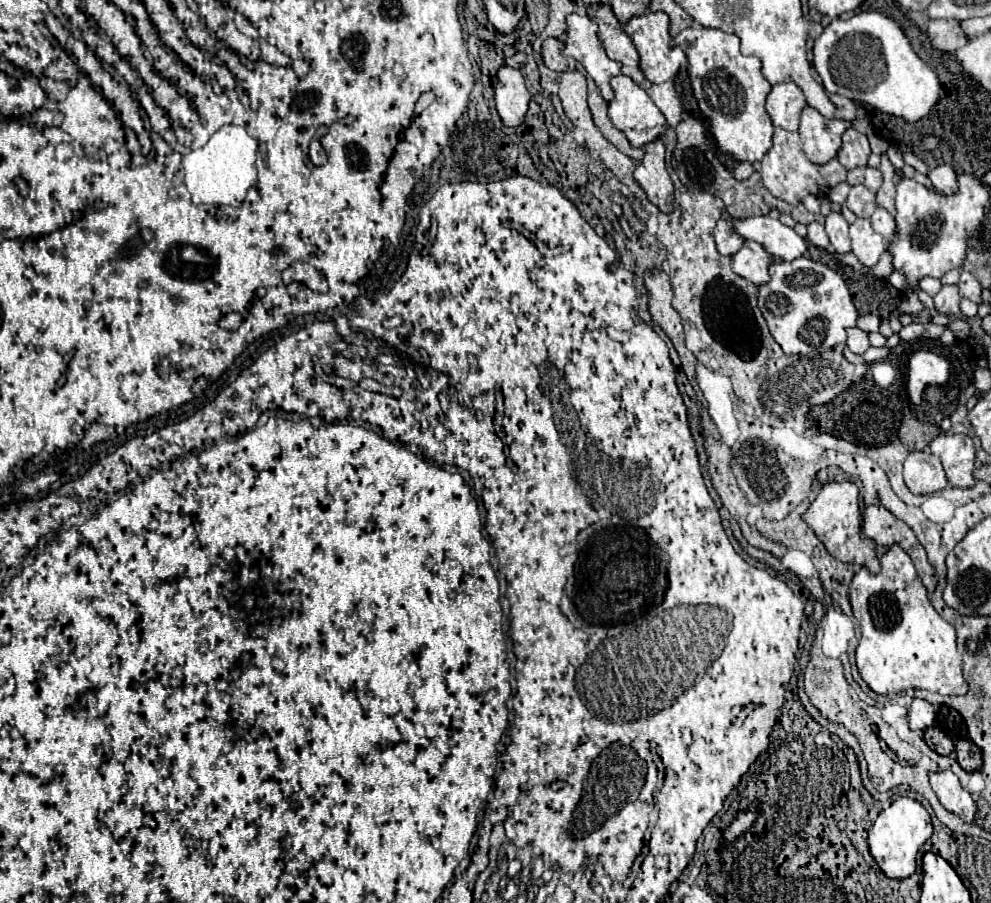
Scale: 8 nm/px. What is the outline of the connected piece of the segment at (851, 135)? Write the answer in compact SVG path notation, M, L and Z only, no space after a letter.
M846 128L842 134L842 148L838 150L838 162L846 170L854 170L860 166L866 166L870 154L870 146L864 134L860 134L856 128Z

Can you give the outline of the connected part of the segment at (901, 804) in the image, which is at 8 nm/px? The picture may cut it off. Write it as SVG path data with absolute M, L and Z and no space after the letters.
M898 798L892 802L888 810L882 810L868 832L870 854L876 860L878 868L894 880L902 880L914 874L916 870L916 854L924 846L924 842L932 836L932 822L926 808L912 798Z

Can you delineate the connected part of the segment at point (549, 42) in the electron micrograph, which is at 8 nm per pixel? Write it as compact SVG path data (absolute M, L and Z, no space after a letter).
M546 38L542 42L542 58L544 58L544 64L554 70L554 72L564 72L564 70L572 70L574 68L574 62L566 56L562 56L562 50L564 44L558 40L558 38Z

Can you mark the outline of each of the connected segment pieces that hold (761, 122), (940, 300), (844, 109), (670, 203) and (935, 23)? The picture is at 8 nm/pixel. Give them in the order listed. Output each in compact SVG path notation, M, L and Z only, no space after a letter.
M690 26L672 38L670 44L680 46L686 52L692 92L700 112L708 118L710 134L718 150L738 162L760 162L772 148L774 130L772 120L764 110L772 86L760 72L760 60L740 52L740 38L736 34L714 28Z
M942 286L942 290L934 296L934 306L940 314L958 316L960 314L958 304L960 304L960 296L958 296L956 286Z
M832 94L830 100L832 100L832 104L836 106L838 116L840 116L842 120L848 120L848 122L856 120L856 108L858 108L858 106L856 106L852 100L848 100L848 98L844 98L844 96L838 96L838 94Z
M660 138L644 146L644 158L638 164L634 178L646 192L648 200L658 206L660 212L668 214L674 208L674 188L664 166L664 144Z
M930 20L928 24L928 38L934 50L940 52L956 52L960 46L966 44L964 36L960 36L960 28L956 28L958 22L954 20Z

